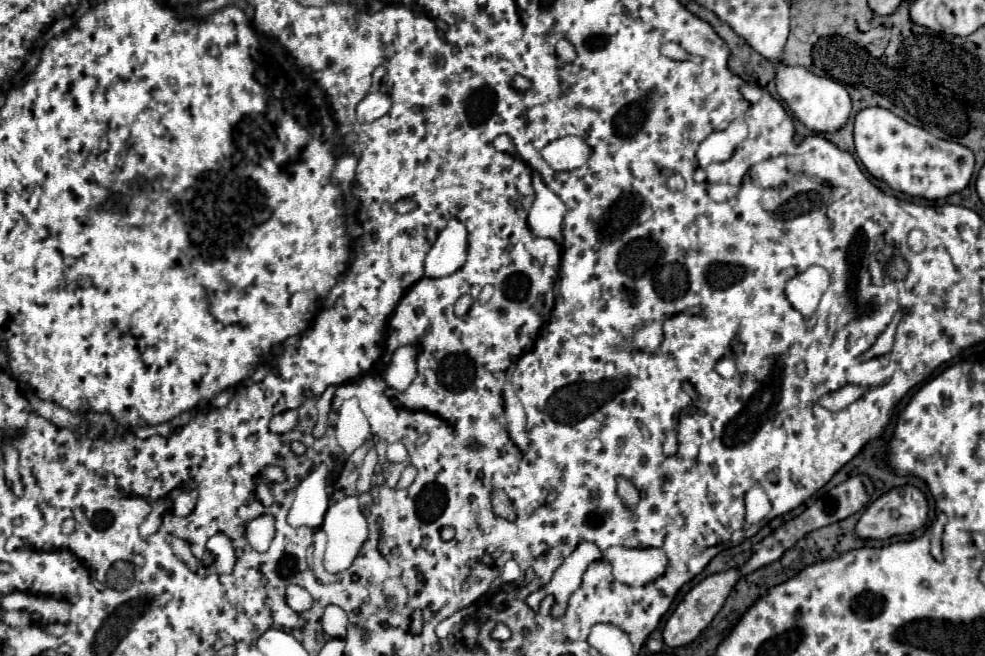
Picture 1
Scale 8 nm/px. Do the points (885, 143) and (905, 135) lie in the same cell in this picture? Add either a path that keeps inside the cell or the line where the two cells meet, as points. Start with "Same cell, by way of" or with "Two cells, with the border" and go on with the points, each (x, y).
Same cell, by way of (895, 141)

